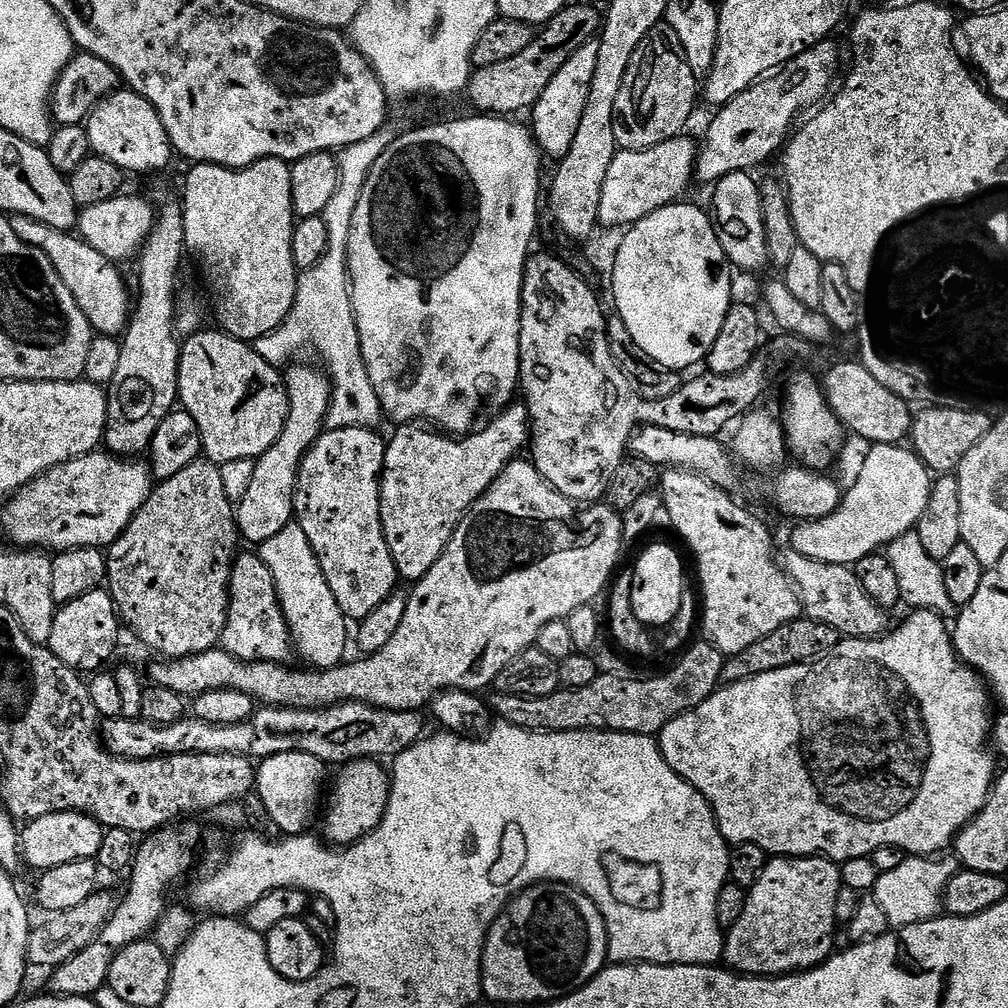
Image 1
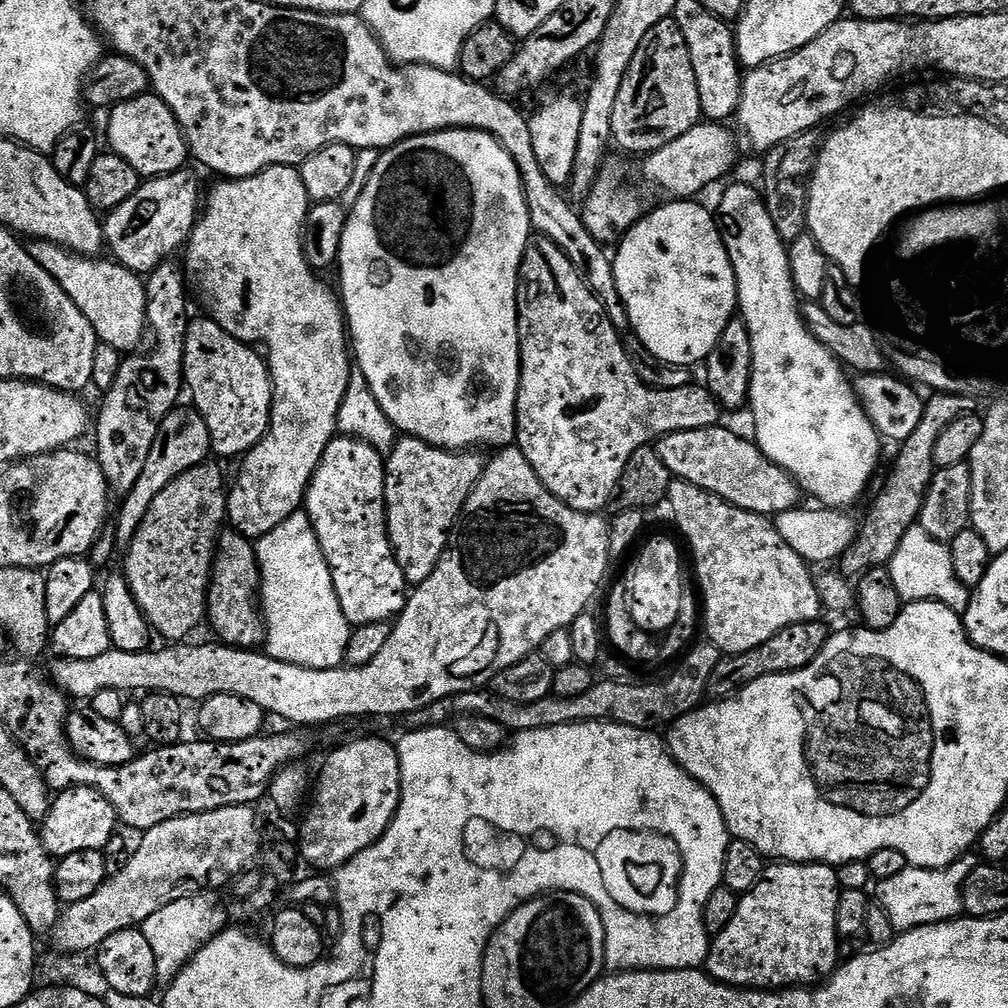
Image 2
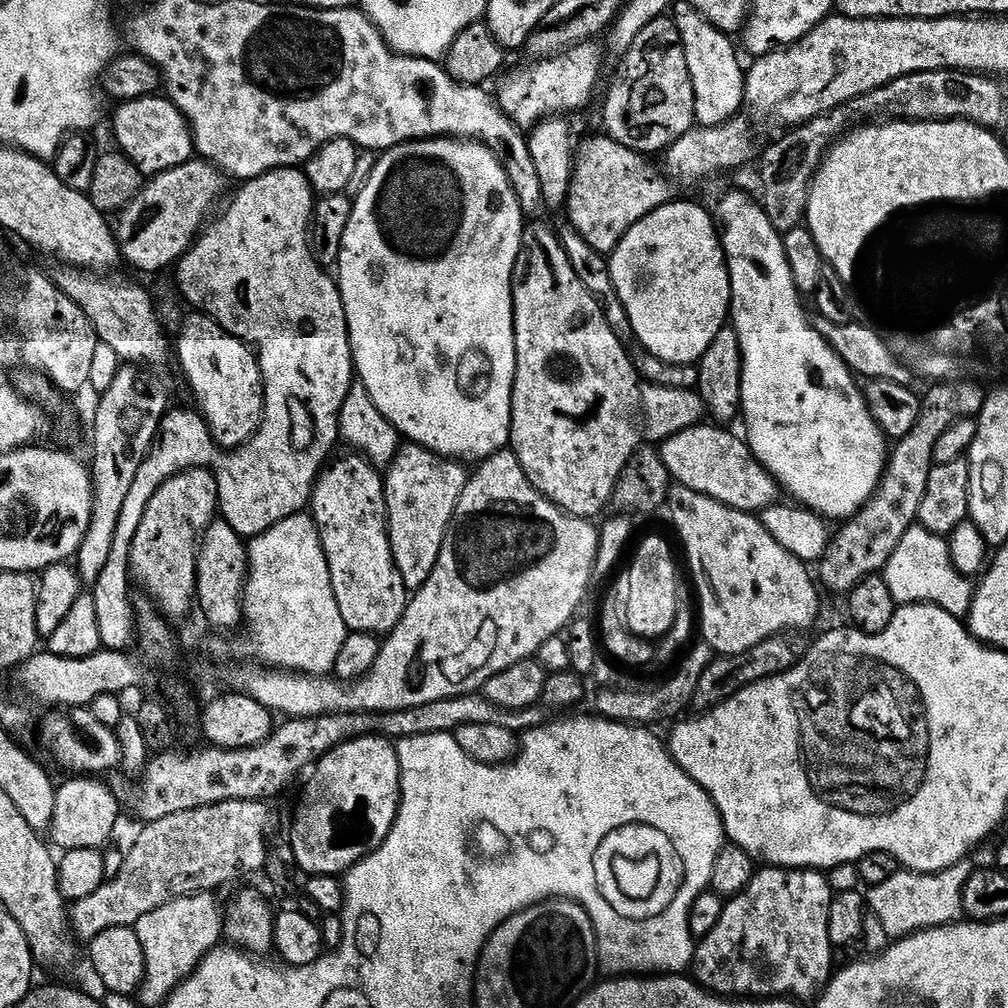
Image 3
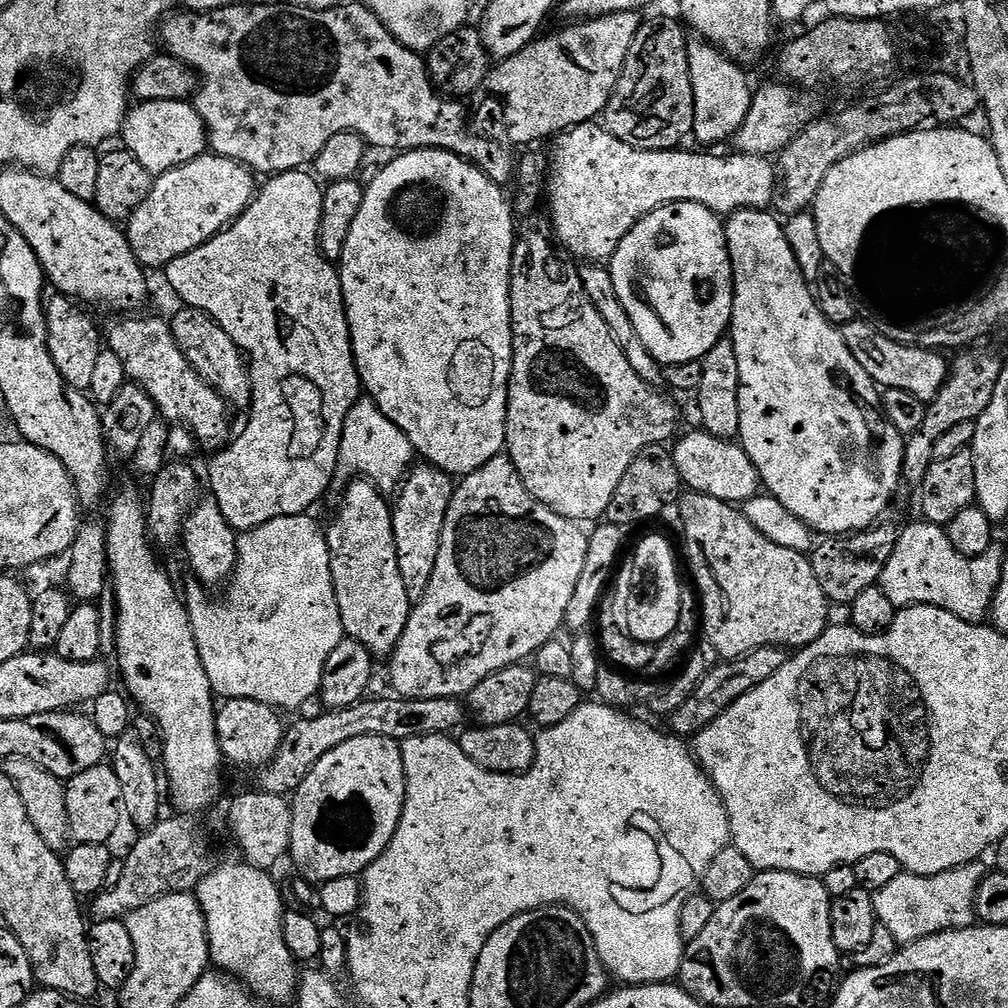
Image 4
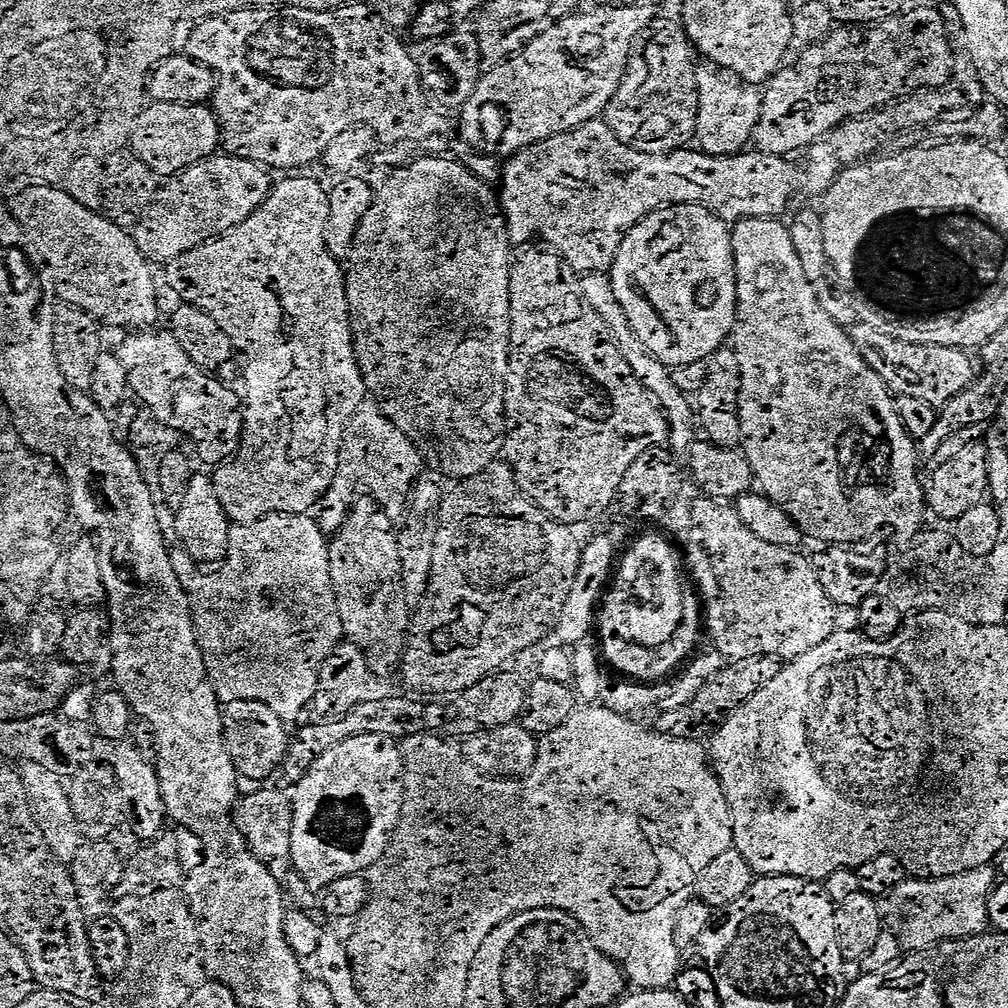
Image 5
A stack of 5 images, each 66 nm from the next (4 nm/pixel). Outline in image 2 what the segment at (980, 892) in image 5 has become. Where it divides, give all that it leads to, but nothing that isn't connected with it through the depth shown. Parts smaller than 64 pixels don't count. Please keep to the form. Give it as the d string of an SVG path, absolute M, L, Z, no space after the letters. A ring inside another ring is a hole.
M975 855L959 856L954 863L945 868L913 868L909 866L894 878L879 881L880 896L878 903L896 927L897 933L908 932L931 924L941 924L957 919L964 912L964 883L976 869L978 860Z

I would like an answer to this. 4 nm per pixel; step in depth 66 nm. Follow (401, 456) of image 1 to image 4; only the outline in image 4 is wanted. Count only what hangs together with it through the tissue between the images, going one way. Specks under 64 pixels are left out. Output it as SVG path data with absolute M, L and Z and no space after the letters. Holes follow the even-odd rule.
M430 463L413 467L404 477L392 508L392 529L398 554L398 570L402 570L402 582L409 600L415 602L426 594L430 578L434 578L434 562L438 562L438 550L442 538L442 526L446 522L446 510L450 510L454 491L453 477Z

